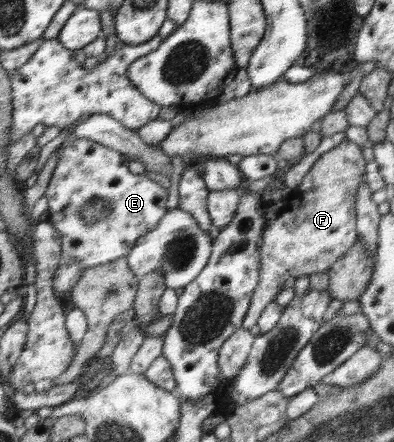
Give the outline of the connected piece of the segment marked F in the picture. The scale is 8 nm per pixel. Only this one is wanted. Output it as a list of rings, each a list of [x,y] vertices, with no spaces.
[[[347,138],[334,149],[323,153],[304,177],[302,187],[295,192],[299,197],[289,207],[282,207],[277,222],[271,222],[269,231],[263,231],[262,247],[259,251],[260,263],[260,283],[255,289],[254,296],[251,297],[250,309],[246,314],[242,327],[251,329],[258,324],[259,316],[269,307],[275,298],[275,292],[279,288],[283,289],[287,279],[297,280],[299,277],[311,276],[315,273],[327,272],[341,257],[351,250],[357,241],[357,231],[355,231],[355,195],[359,190],[359,182],[365,175],[365,161],[361,157],[359,145],[351,143]]]

